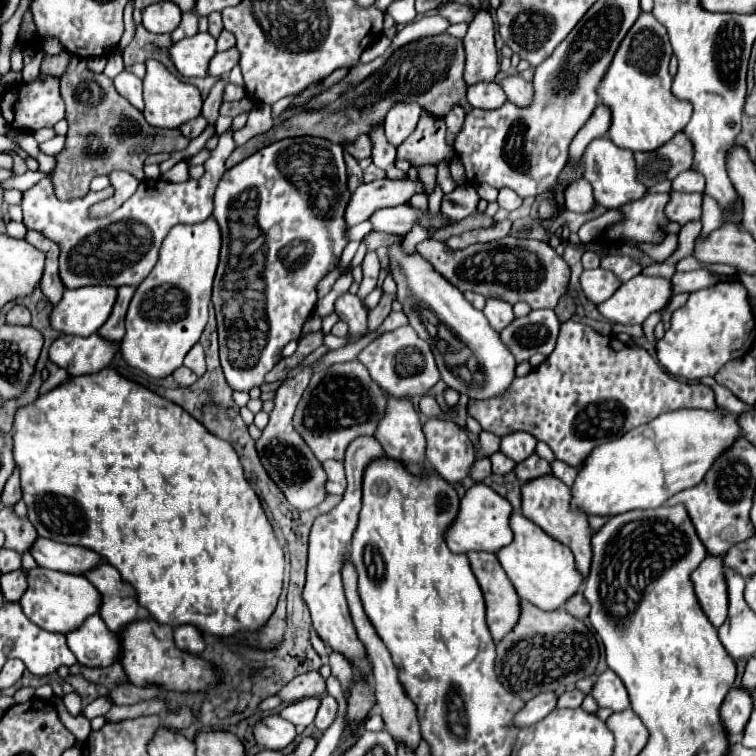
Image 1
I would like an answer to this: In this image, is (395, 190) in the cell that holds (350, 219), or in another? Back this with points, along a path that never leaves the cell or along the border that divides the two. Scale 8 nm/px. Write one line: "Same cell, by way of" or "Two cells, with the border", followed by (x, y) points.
Same cell, by way of (369, 200)

